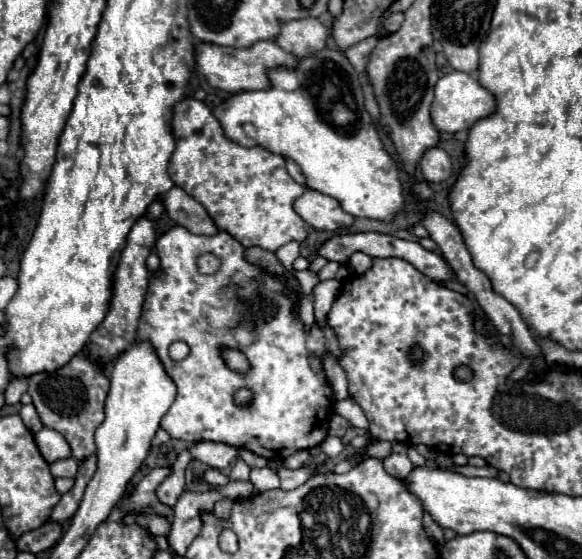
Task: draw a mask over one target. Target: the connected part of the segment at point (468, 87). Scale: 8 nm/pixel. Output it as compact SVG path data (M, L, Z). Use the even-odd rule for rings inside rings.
M452 70L452 72L440 76L440 80L436 84L430 116L432 116L432 124L440 132L452 132L454 134L458 130L468 130L476 120L490 116L494 112L494 108L496 108L494 96L486 88L482 88L472 74Z

